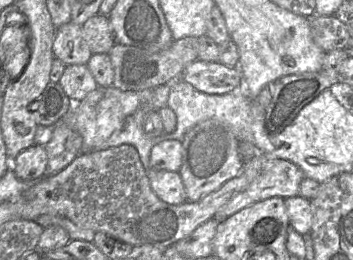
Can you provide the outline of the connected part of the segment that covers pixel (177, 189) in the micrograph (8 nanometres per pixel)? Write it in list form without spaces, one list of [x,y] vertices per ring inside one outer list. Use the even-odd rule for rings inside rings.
[[[150,169],[147,172],[151,189],[164,202],[178,205],[187,201],[179,172]]]

